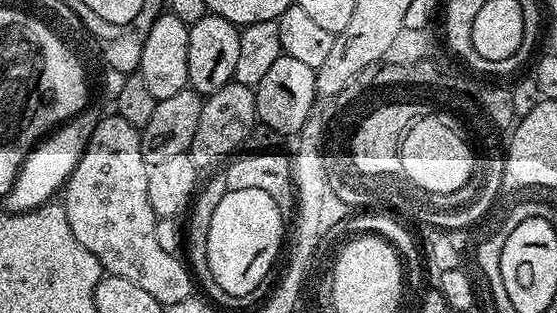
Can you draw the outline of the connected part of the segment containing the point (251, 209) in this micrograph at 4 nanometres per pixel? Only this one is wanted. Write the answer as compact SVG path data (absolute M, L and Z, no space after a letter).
M236 189L234 191L227 191L224 196L216 200L210 213L210 225L208 226L208 234L206 235L206 257L208 258L208 266L212 270L212 278L216 278L216 282L224 290L228 290L232 294L237 296L249 297L250 292L254 292L262 283L266 280L266 275L270 272L270 267L274 264L274 259L278 256L278 251L284 248L284 238L282 242L282 220L284 220L284 213L278 209L276 202L271 196L263 192L262 190L254 189Z

